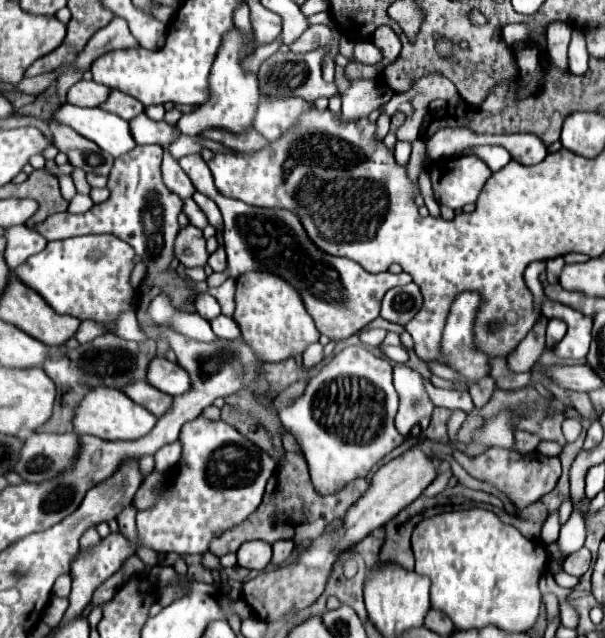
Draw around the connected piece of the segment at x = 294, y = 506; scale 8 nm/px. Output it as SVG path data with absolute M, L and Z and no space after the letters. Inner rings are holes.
M286 454L284 466L276 470L276 474L270 478L270 482L266 486L266 494L264 494L260 508L254 514L250 514L240 526L234 526L232 530L226 530L220 538L216 538L216 542L212 542L212 554L220 558L228 552L236 552L242 542L254 540L254 538L270 542L270 544L276 540L286 540L286 538L292 538L296 544L302 540L314 540L324 532L324 528L328 524L332 524L334 520L342 520L346 510L366 490L368 490L368 482L364 478L356 478L356 480L348 482L342 490L322 496L312 486L306 460L300 454ZM286 524L290 524L292 528L288 530ZM288 532L290 532L290 536L286 536Z

